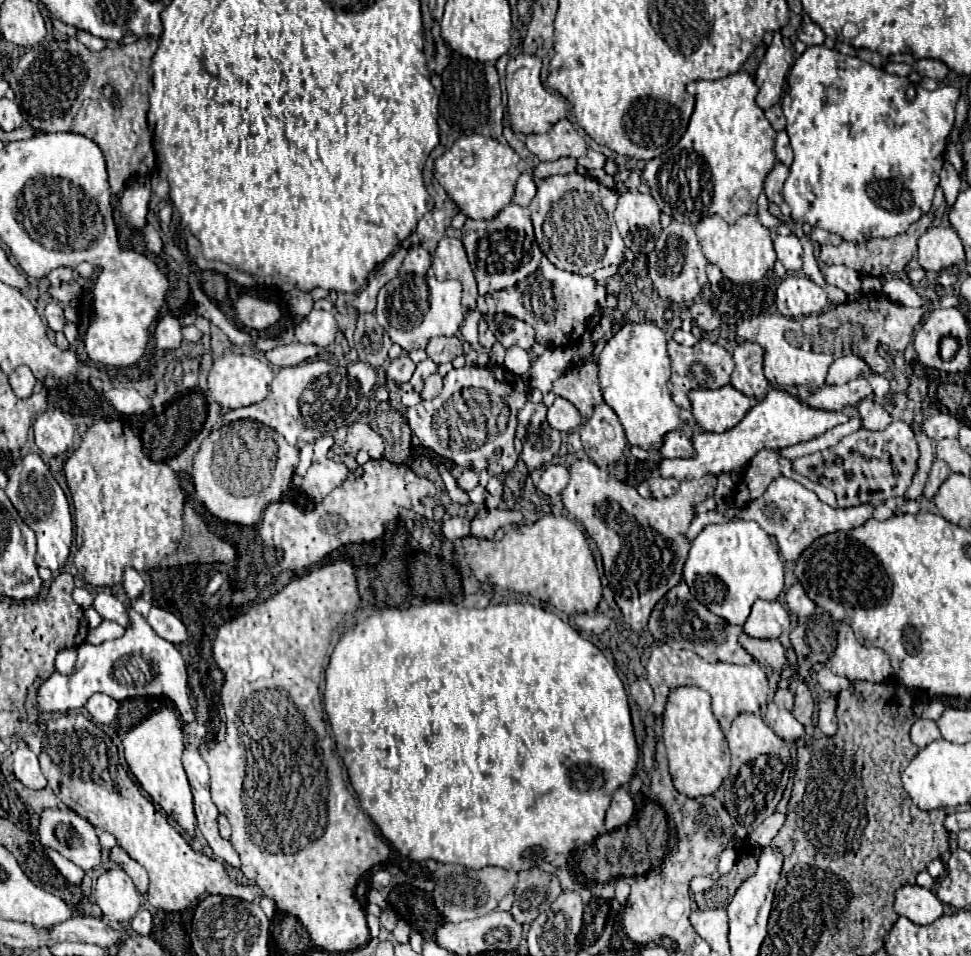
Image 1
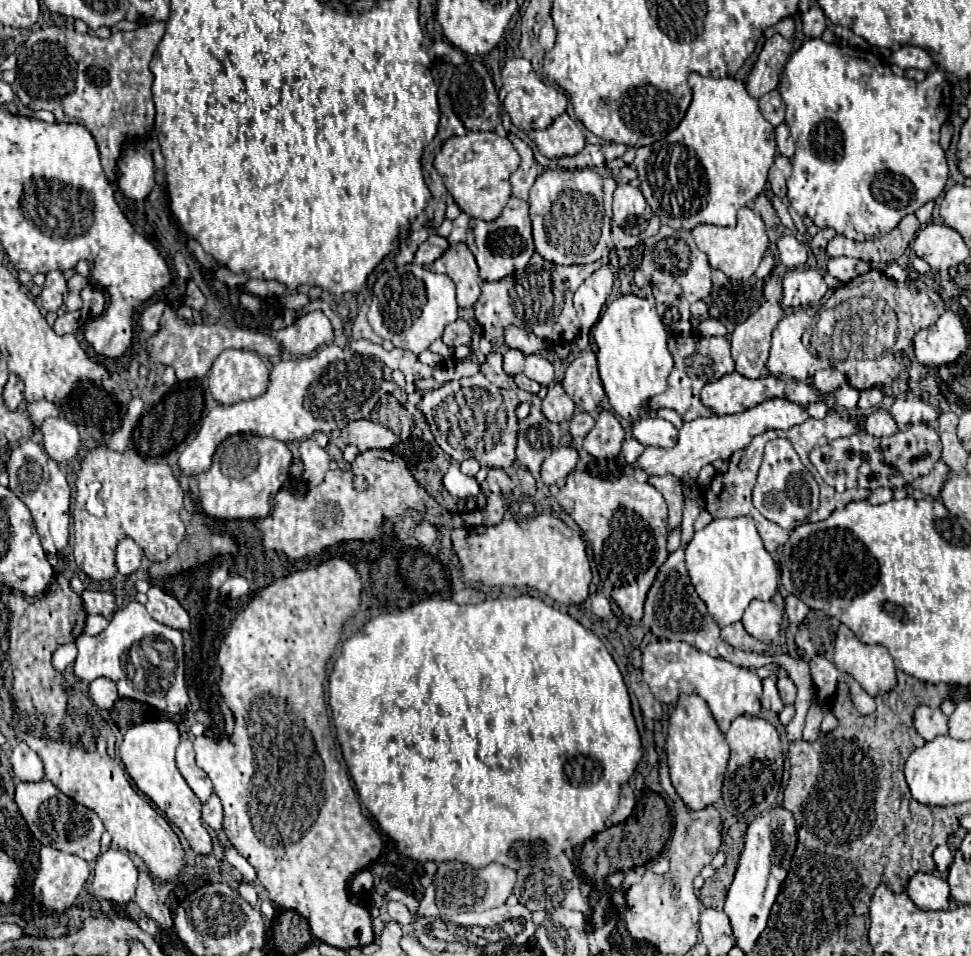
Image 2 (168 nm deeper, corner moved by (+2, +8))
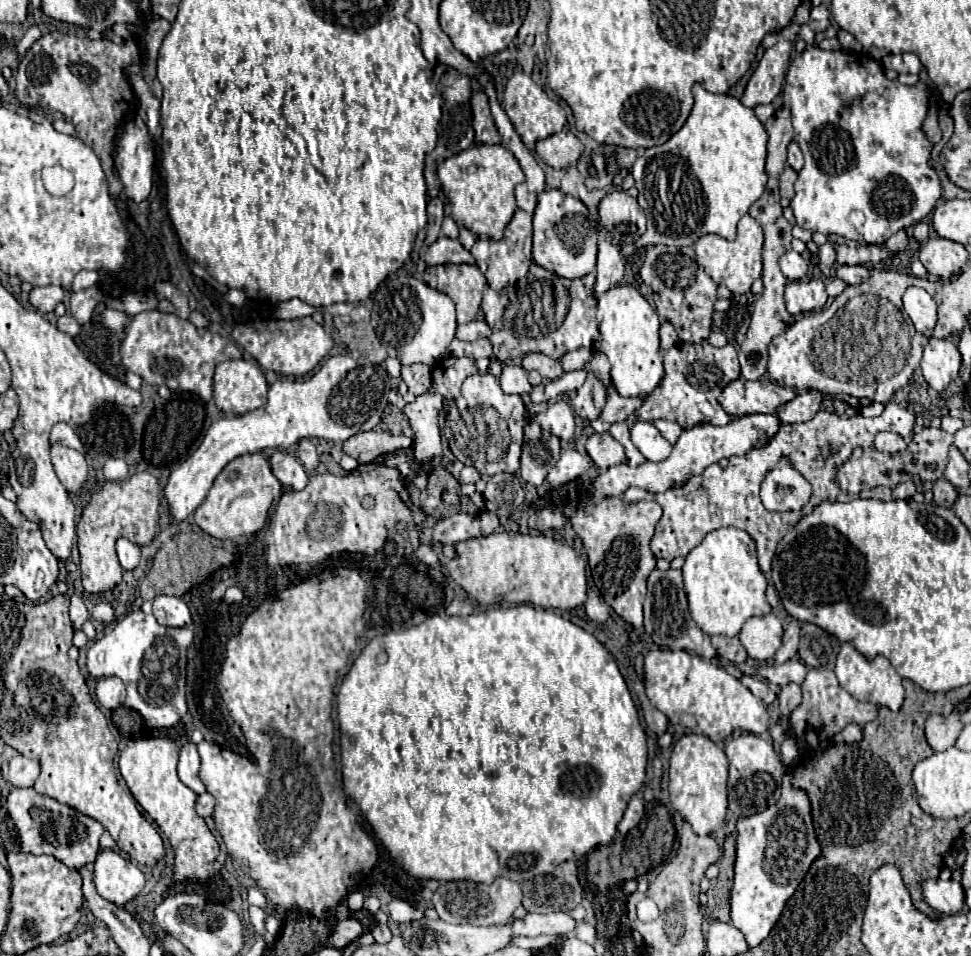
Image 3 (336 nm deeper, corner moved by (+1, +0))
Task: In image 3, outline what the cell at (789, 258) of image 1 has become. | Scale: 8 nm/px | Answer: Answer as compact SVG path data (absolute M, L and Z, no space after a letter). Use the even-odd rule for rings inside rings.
M793 250L783 254L779 264L781 264L781 270L789 282L797 282L797 280L805 278L805 274L807 274L807 262L801 258L801 254L797 254Z

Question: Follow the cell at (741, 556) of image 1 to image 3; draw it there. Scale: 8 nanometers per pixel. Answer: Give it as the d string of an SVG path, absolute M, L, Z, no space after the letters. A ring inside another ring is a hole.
M717 528L709 532L685 558L683 584L691 618L709 636L737 636L747 618L771 612L765 600L767 580L757 564L753 538L739 528Z

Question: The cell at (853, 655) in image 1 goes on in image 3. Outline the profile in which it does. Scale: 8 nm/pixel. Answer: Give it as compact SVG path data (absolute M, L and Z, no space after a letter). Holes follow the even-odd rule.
M845 642L845 644L841 644L841 650L837 654L835 674L837 674L839 684L859 702L873 702L877 706L887 706L893 712L897 712L903 704L905 690L903 690L903 684L901 684L901 676L895 672L891 662L883 656L877 656L875 660L867 660L849 642Z

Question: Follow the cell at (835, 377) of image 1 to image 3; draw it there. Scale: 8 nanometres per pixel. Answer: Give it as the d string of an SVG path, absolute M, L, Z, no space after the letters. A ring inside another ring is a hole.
M799 392L791 402L783 404L775 416L781 424L793 424L793 422L807 422L815 416L815 412L821 408L823 394L821 392Z

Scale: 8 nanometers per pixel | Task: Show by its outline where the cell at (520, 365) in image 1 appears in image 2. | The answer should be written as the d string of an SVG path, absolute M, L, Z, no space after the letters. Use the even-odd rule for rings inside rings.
M510 348L504 354L504 370L506 370L506 374L508 376L516 376L516 374L522 372L522 368L524 368L524 354L520 350L512 350Z

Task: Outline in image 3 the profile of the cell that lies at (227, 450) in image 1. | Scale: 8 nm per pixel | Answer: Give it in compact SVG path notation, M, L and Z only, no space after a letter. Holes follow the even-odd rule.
M245 454L229 462L213 482L205 502L195 510L195 524L217 540L235 540L261 530L269 518L275 494L281 490L279 480L269 468L265 454Z

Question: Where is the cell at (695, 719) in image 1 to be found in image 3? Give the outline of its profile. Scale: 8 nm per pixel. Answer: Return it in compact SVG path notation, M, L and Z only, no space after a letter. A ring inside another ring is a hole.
M687 734L677 740L671 754L669 768L669 792L673 808L687 820L697 836L709 836L717 832L727 814L727 756L725 752L705 736Z

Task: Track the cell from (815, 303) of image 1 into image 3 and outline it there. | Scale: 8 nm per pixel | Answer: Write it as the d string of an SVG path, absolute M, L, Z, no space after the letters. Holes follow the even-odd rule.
M801 280L789 282L785 288L785 304L789 314L803 314L811 310L821 310L827 302L825 284L821 280Z

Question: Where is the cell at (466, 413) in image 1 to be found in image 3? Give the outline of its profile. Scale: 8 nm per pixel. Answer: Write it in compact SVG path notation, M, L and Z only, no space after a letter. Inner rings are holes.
M475 374L463 382L461 396L449 408L445 420L445 436L451 452L465 466L475 466L483 476L493 476L497 472L517 472L521 446L523 446L523 426L527 424L527 408L521 396L503 394L499 380L493 374Z

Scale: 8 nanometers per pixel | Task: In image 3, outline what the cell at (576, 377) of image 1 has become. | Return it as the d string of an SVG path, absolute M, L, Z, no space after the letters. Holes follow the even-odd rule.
M589 372L585 384L577 390L577 396L573 398L573 410L585 420L597 420L605 406L605 400L605 386L593 376L593 372Z

